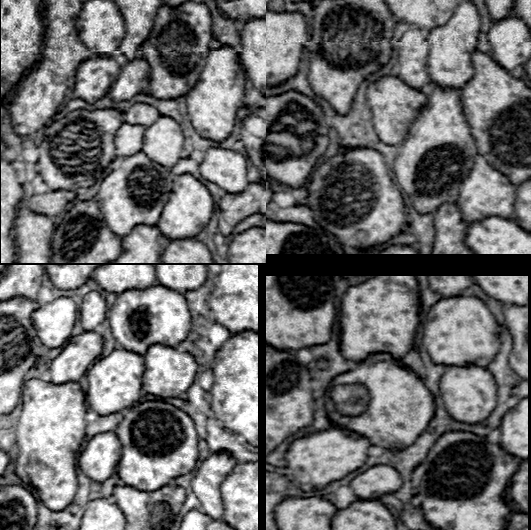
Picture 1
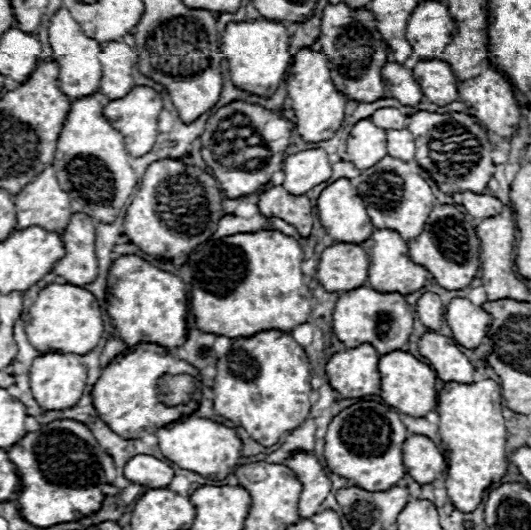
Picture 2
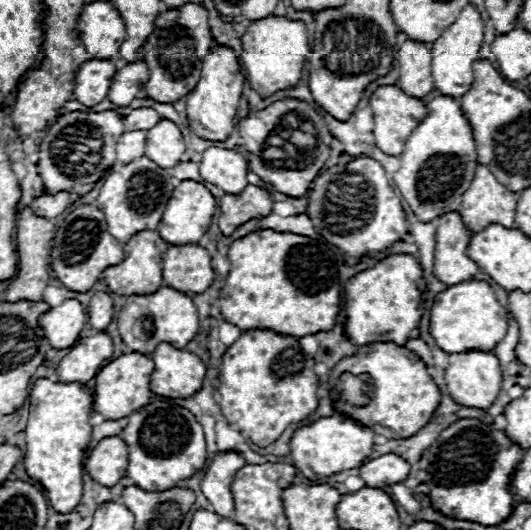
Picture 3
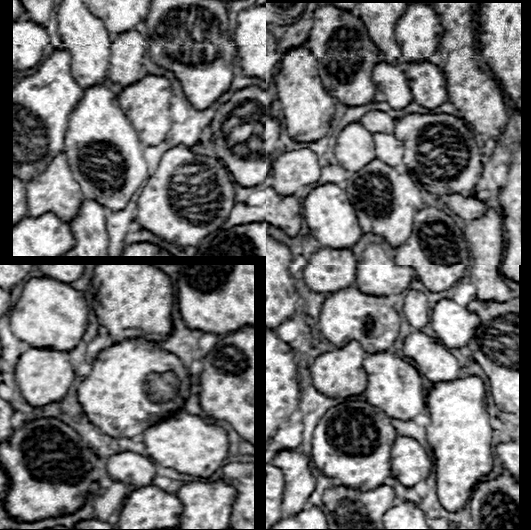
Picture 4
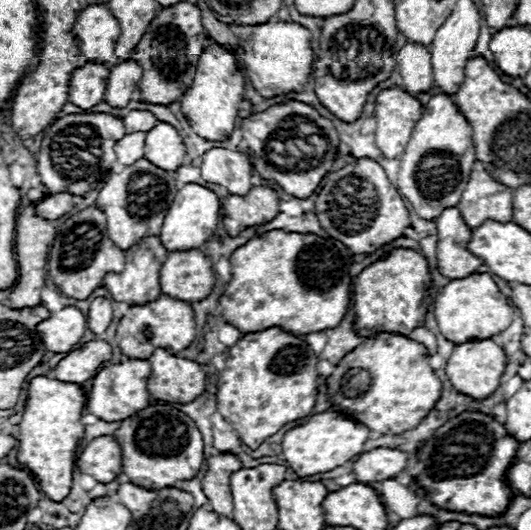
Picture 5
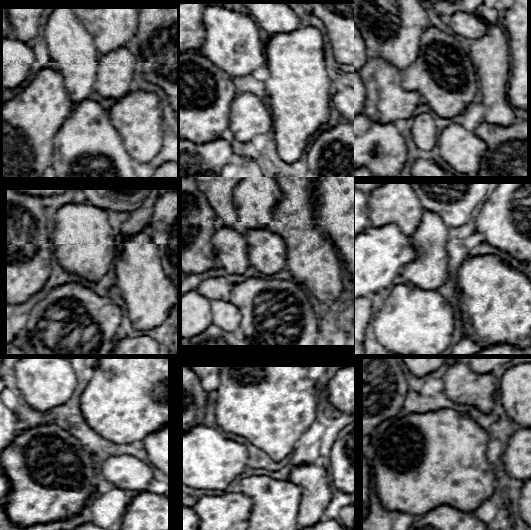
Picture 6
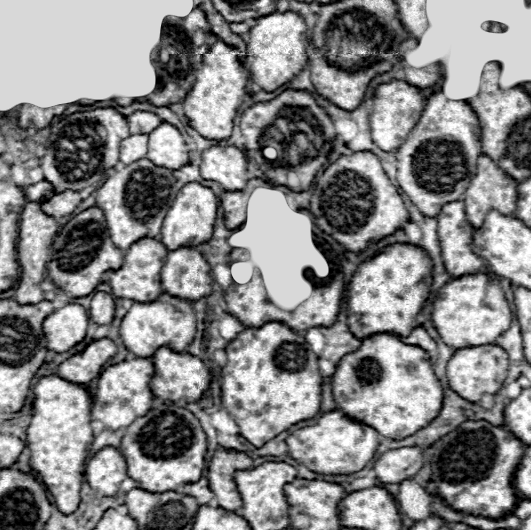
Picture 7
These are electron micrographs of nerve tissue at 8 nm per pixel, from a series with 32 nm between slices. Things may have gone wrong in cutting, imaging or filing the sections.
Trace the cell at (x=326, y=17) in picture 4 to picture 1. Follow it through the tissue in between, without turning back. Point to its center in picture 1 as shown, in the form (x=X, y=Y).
(x=176, y=51)

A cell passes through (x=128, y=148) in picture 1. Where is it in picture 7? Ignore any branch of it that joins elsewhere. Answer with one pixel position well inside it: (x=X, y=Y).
(x=133, y=150)

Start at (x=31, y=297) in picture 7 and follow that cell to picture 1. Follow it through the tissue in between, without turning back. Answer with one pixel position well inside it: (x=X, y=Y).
(x=33, y=233)

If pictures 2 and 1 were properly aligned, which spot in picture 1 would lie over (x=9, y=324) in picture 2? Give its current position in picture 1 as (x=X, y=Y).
(x=517, y=334)

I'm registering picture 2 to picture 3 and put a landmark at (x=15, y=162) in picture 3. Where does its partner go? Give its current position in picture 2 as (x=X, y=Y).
(x=515, y=162)

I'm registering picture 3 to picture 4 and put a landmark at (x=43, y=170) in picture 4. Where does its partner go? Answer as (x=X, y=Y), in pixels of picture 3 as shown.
(x=499, y=179)

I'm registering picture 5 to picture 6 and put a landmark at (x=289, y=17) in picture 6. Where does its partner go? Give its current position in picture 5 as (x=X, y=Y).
(x=63, y=368)

